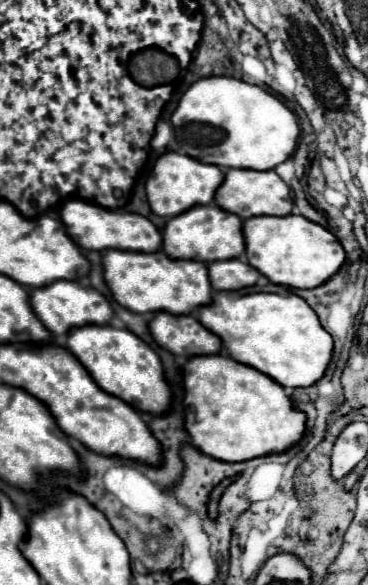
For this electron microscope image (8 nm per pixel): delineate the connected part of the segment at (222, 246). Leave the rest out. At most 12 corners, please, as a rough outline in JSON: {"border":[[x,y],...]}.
{"border":[[215,203],[167,221],[163,251],[201,263],[245,253],[243,219]]}

